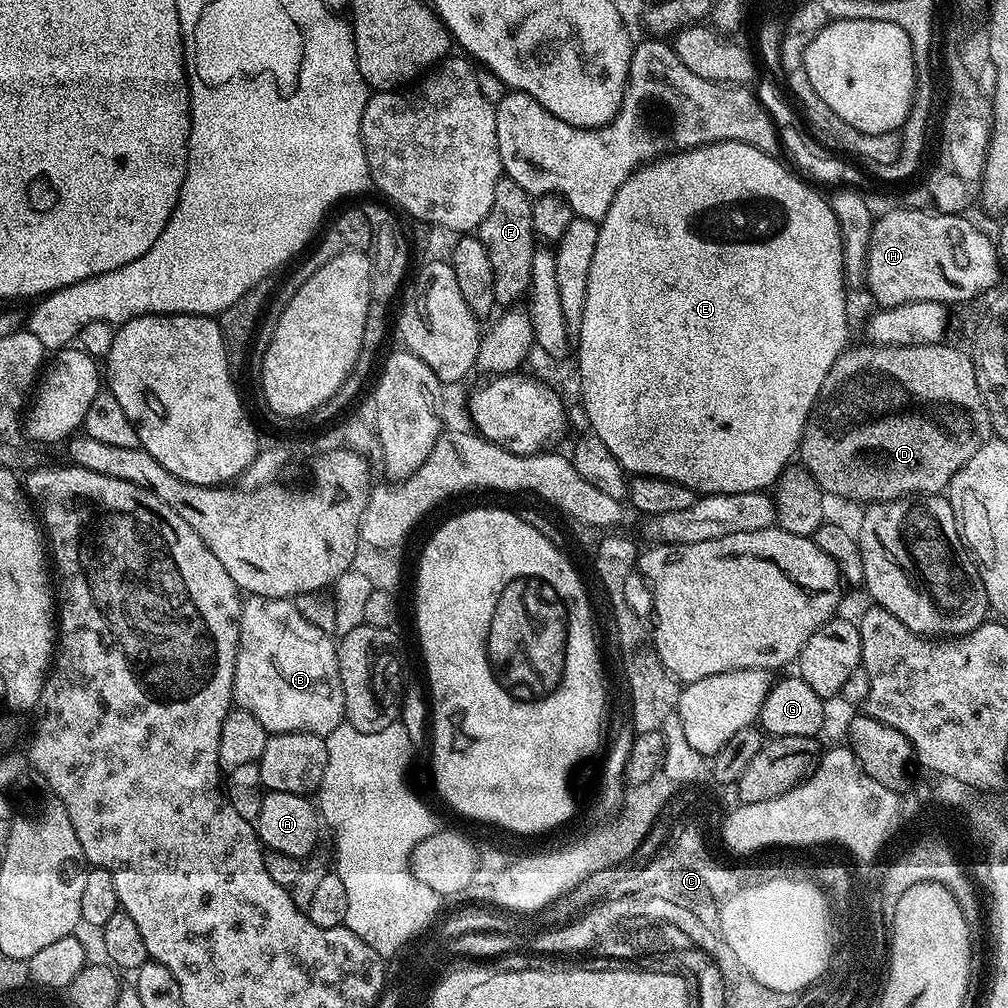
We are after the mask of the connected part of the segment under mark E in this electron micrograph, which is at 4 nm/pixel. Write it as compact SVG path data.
M719 140L713 144L702 144L698 148L677 150L658 160L651 161L633 172L610 202L610 208L598 221L598 244L594 246L594 258L590 261L590 278L586 281L586 310L582 310L582 326L578 333L580 339L580 395L586 412L590 416L592 432L602 442L606 442L606 450L618 458L624 467L625 473L637 476L657 476L678 482L682 486L692 489L697 494L710 492L759 492L768 490L780 479L785 468L789 467L788 460L797 455L800 440L804 436L804 427L812 407L816 404L818 394L822 390L822 382L826 382L826 374L830 374L830 366L849 347L848 341L848 296L846 291L846 277L844 275L844 239L838 226L838 218L834 214L827 195L823 196L807 179L801 178L787 163L779 164L776 156L768 156L754 146L742 143L741 140Z

